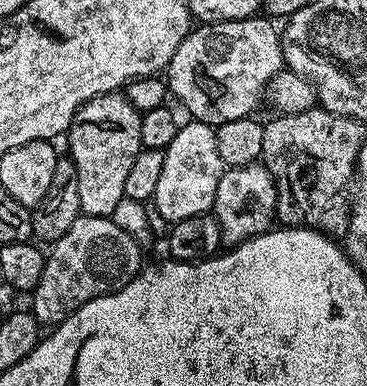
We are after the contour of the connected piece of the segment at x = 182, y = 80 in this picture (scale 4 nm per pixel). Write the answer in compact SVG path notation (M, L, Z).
M263 16L242 18L232 22L208 22L199 24L181 40L181 48L173 52L173 60L165 71L165 81L173 98L176 98L192 119L218 124L254 115L265 91L275 80L275 75L284 69L283 44L276 23Z

